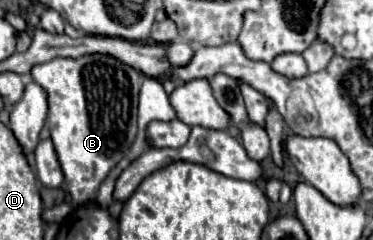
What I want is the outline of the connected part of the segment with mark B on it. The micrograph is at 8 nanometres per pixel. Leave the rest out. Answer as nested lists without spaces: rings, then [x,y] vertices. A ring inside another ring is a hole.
[[[92,54],[80,58],[54,58],[48,64],[36,64],[32,68],[32,78],[48,94],[48,118],[50,140],[54,144],[58,162],[62,166],[66,190],[74,206],[88,204],[94,200],[98,186],[106,180],[110,170],[128,154],[136,138],[136,112],[138,112],[138,92],[140,92],[140,72],[124,66],[112,56]]]

